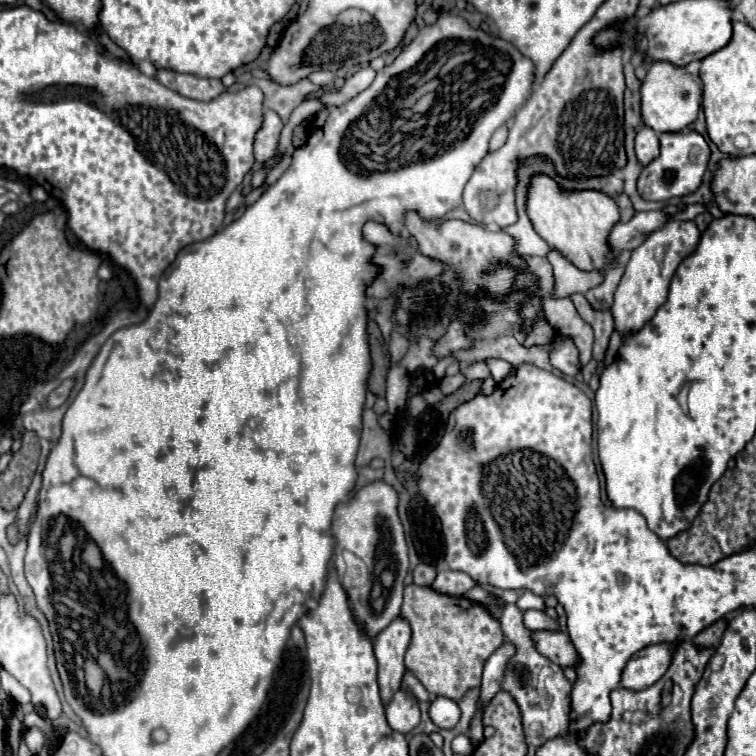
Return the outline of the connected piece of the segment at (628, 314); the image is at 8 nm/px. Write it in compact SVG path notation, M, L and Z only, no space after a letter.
M668 221L660 229L652 231L646 237L646 241L632 251L632 257L614 293L614 305L612 305L614 323L622 335L638 331L644 323L648 323L654 317L658 307L664 305L668 297L668 285L676 267L684 257L688 257L688 253L694 251L698 241L700 231L694 221Z

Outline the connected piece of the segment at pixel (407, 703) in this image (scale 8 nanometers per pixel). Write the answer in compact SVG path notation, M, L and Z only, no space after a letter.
M398 689L386 705L386 719L394 731L408 733L420 723L418 699L408 689Z

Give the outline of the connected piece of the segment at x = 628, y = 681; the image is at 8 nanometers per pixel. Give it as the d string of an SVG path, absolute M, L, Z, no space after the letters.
M660 643L644 647L640 653L632 655L622 671L620 687L630 691L642 691L654 685L670 665L670 653L674 643Z

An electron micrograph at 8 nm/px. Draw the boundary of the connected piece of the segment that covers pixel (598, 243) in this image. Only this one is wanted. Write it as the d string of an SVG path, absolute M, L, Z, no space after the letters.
M544 173L530 177L526 191L526 213L536 229L536 233L564 257L568 257L576 267L584 271L604 269L612 259L612 251L606 243L606 237L614 223L618 223L618 205L616 201L596 189L562 189L554 179Z

